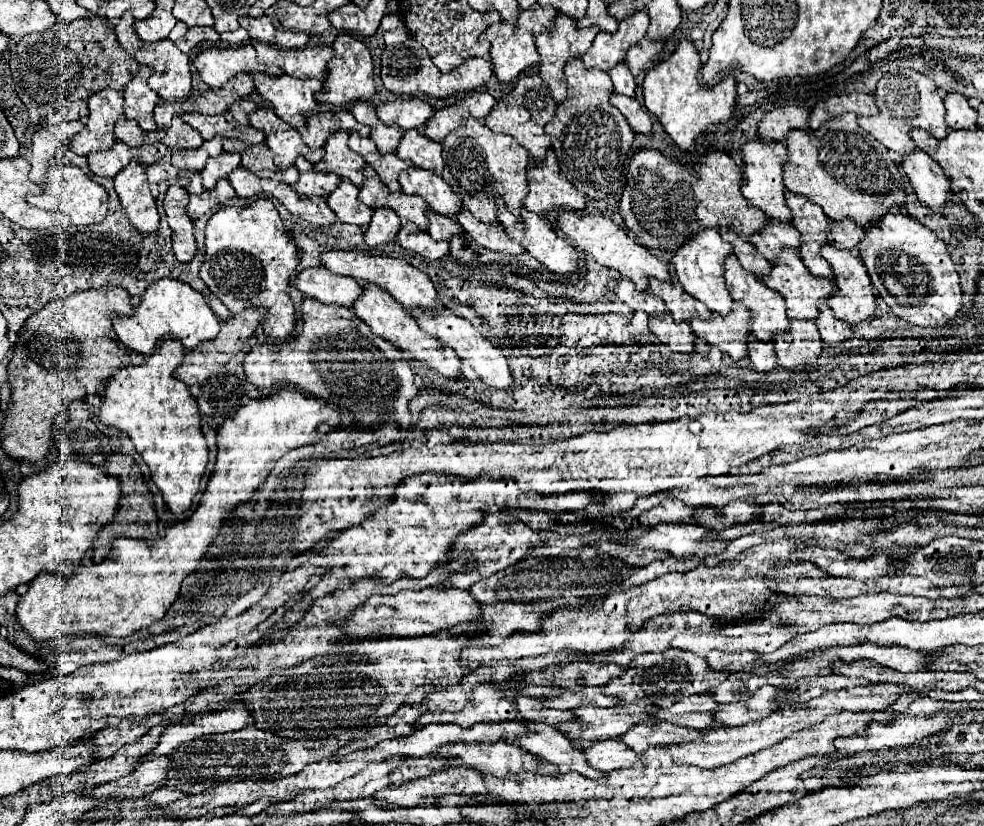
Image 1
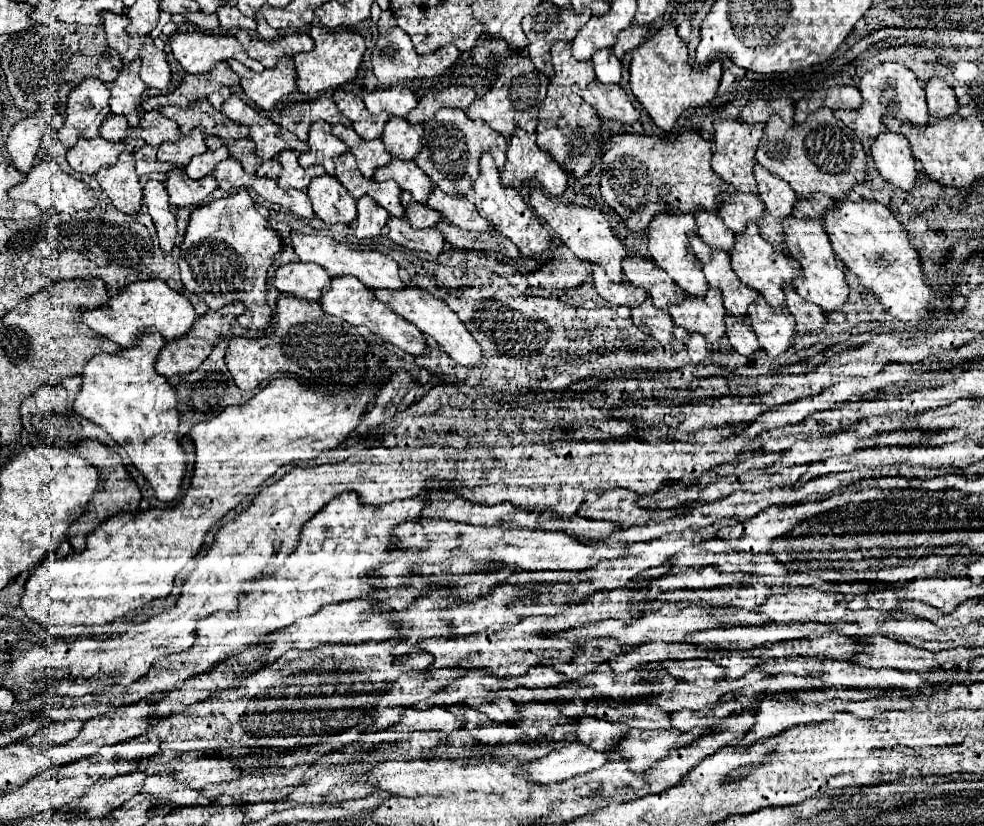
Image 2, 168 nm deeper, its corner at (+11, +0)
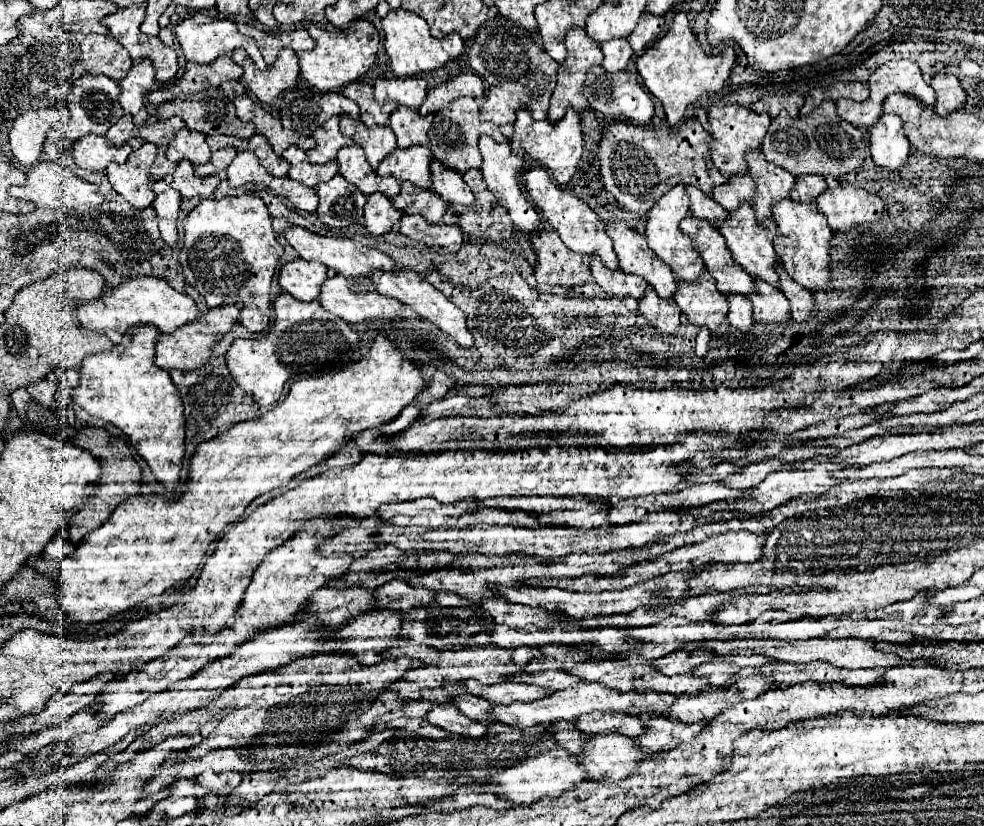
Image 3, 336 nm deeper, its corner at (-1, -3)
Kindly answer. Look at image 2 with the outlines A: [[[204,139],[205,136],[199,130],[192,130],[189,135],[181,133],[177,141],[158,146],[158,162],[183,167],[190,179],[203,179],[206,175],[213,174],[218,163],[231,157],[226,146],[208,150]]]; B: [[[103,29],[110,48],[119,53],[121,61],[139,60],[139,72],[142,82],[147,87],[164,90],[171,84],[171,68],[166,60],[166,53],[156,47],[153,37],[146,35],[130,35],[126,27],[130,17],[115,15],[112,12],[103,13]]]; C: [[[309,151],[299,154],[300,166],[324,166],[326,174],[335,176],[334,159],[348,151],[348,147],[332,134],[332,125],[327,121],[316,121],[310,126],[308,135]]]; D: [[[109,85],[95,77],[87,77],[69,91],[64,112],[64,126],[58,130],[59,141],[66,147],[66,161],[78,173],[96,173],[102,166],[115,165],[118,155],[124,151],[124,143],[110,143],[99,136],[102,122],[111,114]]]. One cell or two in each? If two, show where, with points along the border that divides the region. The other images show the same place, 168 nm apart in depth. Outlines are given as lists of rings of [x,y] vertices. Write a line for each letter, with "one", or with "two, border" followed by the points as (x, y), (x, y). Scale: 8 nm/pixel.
A: two, border (207, 150), (195, 155), (184, 167)
B: one
C: one
D: two, border (98, 136), (80, 138), (69, 147)

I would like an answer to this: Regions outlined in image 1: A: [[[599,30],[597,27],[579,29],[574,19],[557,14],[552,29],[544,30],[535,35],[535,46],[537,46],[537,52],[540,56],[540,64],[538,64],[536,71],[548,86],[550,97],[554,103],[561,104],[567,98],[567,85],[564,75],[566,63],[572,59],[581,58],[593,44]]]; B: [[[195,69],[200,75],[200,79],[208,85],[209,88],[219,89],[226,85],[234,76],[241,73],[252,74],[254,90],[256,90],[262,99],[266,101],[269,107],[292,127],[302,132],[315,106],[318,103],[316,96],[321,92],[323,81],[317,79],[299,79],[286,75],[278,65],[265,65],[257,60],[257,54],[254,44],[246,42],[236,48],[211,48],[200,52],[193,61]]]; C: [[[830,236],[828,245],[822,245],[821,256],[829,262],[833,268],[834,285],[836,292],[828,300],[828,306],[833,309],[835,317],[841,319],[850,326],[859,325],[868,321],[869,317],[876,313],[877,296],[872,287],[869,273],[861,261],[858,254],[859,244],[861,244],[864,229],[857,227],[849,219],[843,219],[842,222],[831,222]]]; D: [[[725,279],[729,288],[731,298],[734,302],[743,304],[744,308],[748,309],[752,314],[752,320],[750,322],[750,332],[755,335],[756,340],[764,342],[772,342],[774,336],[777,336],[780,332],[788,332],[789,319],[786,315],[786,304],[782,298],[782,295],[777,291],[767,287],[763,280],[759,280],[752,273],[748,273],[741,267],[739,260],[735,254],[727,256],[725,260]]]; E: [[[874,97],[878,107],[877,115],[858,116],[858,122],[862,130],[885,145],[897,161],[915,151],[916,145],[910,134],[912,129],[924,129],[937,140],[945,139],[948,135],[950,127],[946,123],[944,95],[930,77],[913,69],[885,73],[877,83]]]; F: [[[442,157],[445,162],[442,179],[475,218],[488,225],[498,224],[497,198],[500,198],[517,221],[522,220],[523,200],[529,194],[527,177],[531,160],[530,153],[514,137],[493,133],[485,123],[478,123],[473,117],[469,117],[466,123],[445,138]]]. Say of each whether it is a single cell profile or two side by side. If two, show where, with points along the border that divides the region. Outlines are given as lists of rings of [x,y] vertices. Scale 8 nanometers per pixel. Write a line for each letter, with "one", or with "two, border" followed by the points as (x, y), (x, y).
A: one
B: two, border (252, 74), (257, 71), (268, 73), (271, 76), (284, 74)
C: two, border (829, 243), (839, 249), (846, 249), (858, 255)
D: one
E: one
F: one

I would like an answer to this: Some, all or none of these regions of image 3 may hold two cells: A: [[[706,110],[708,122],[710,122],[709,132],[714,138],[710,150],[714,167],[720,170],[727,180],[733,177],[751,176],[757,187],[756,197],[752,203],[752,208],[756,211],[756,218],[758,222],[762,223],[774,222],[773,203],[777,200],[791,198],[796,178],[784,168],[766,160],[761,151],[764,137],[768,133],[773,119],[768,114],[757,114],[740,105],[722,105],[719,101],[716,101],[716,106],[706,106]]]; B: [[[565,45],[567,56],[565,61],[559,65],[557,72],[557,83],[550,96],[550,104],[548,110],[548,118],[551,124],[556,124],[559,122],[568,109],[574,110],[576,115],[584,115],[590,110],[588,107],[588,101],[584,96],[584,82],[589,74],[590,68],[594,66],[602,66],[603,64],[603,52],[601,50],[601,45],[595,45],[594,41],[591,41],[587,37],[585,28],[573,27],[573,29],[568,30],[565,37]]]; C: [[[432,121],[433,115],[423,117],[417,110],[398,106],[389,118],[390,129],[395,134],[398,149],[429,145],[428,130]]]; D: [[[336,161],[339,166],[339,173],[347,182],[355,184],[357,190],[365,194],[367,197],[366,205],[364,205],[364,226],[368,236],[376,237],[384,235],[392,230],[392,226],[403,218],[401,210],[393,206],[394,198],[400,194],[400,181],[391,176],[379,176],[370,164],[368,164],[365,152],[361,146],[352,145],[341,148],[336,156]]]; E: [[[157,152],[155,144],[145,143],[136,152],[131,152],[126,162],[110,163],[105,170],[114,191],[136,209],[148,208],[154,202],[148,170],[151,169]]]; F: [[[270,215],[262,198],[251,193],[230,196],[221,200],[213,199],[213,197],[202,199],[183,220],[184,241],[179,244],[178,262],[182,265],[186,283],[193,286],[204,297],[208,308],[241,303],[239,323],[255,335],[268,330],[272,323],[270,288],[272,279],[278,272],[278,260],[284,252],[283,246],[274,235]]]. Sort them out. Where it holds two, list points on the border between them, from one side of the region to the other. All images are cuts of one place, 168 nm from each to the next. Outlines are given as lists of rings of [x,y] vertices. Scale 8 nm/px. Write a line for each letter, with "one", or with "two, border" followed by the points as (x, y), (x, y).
A: two, border (760, 149), (753, 149), (745, 156), (749, 174)
B: one
C: one
D: two, border (366, 196), (377, 191), (383, 193), (392, 201)
E: one
F: one

